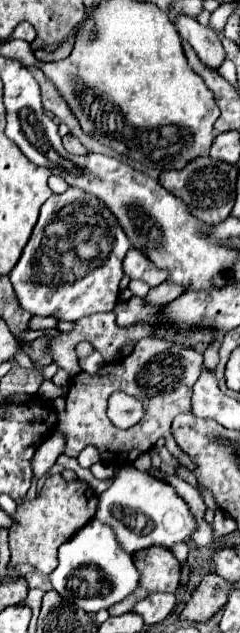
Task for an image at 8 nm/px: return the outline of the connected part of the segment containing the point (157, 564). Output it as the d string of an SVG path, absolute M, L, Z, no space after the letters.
M151 546L133 554L133 562L141 574L139 586L129 594L129 598L109 608L111 616L121 616L131 612L131 608L141 598L153 592L175 592L179 588L181 566L179 566L179 560L171 554L171 550L163 546Z

